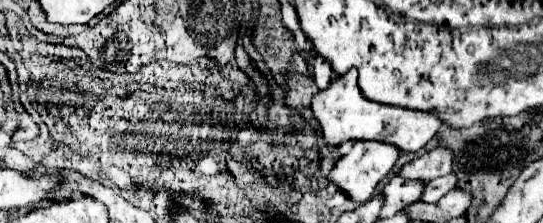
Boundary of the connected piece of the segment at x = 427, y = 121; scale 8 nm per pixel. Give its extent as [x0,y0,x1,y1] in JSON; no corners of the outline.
[312,68,442,152]

